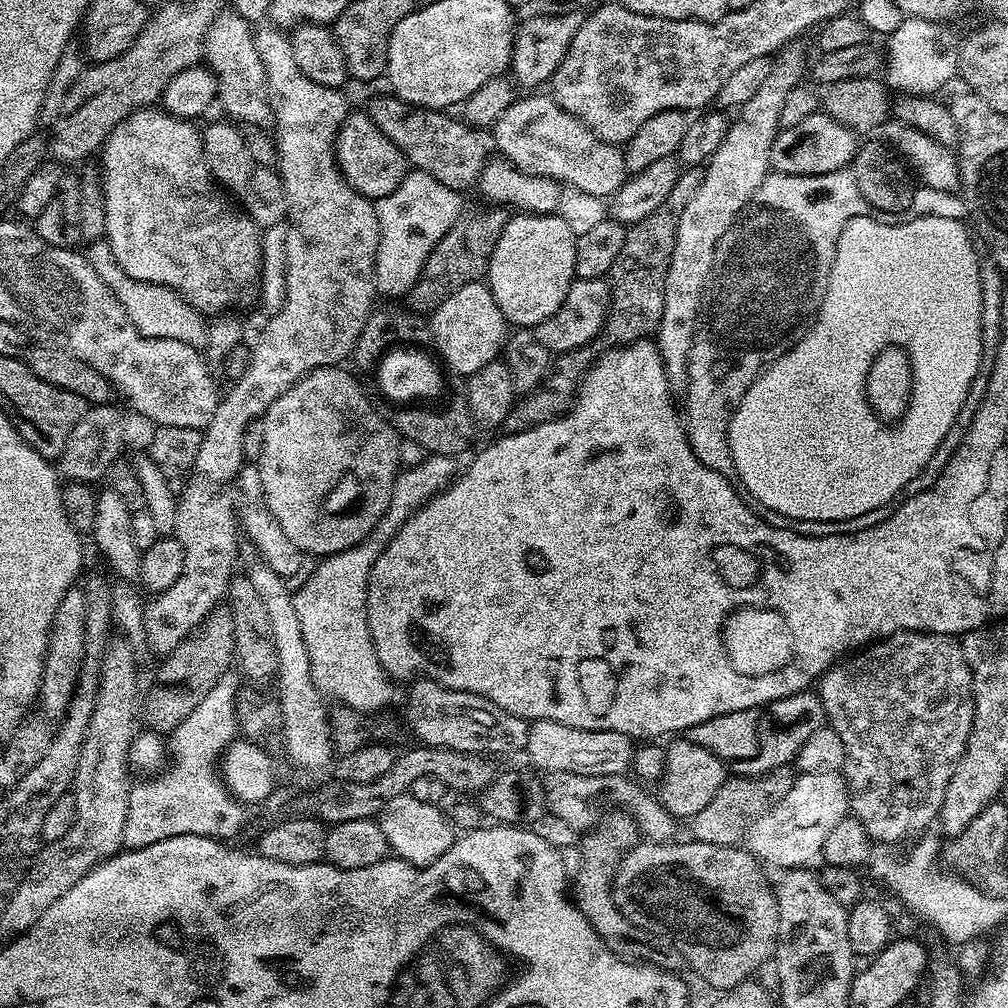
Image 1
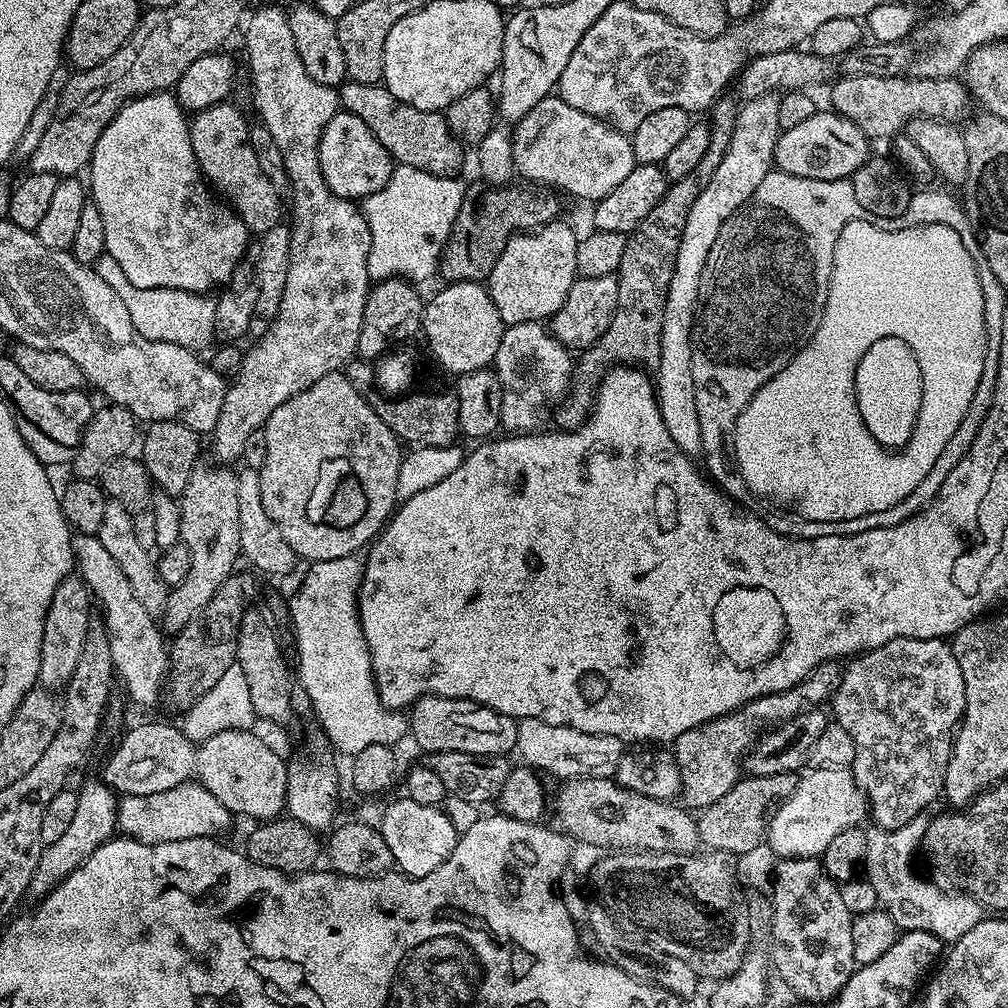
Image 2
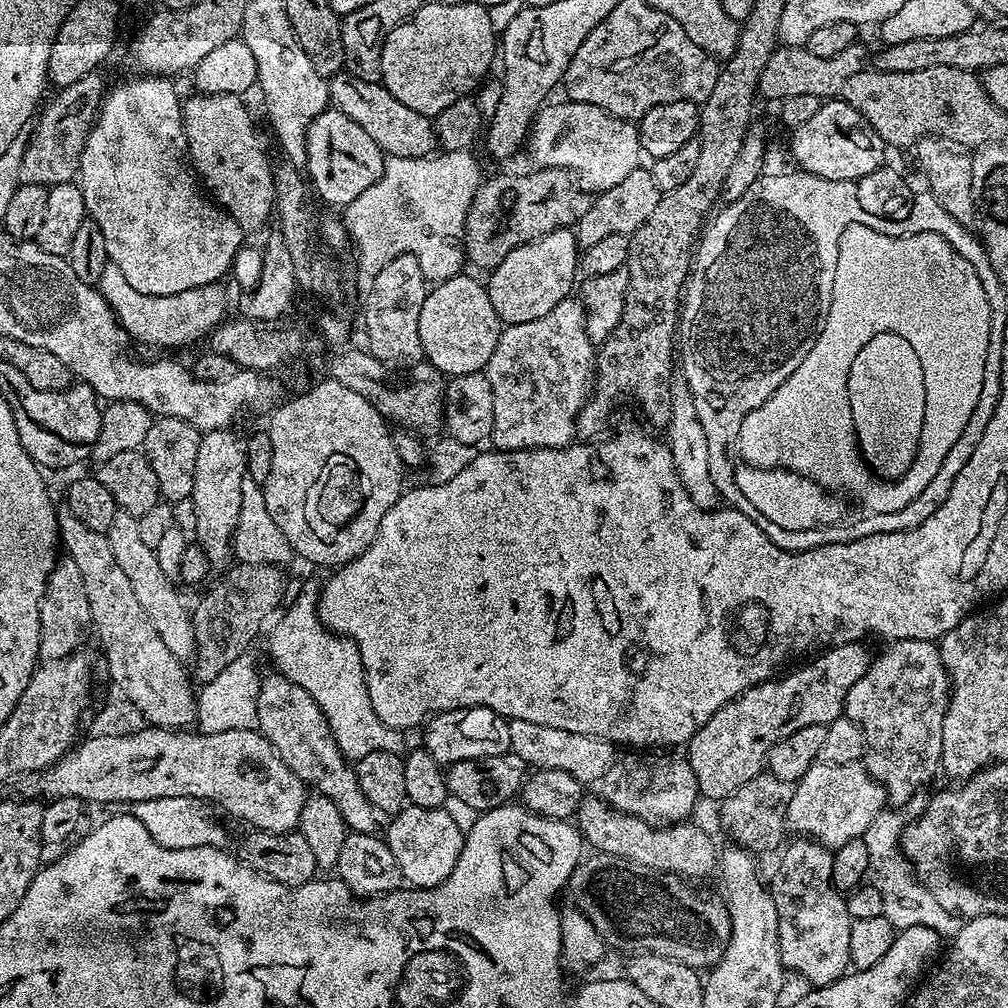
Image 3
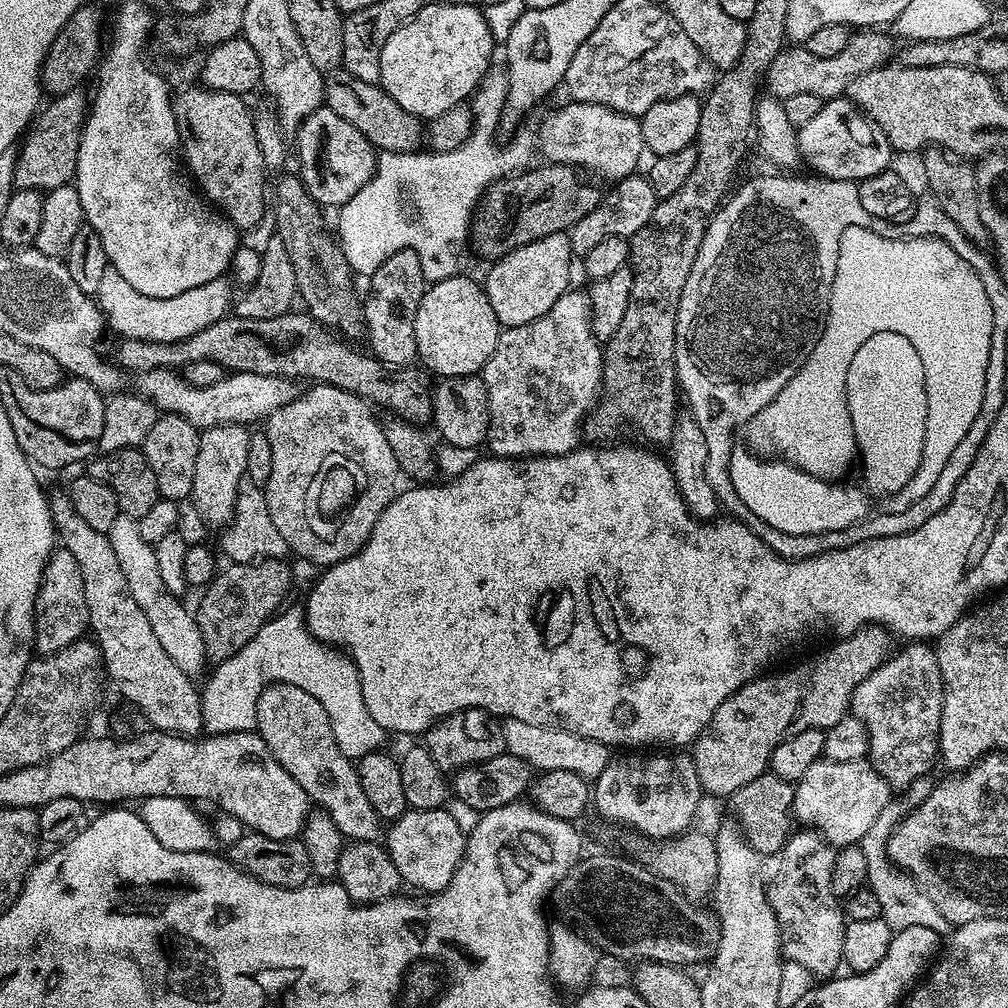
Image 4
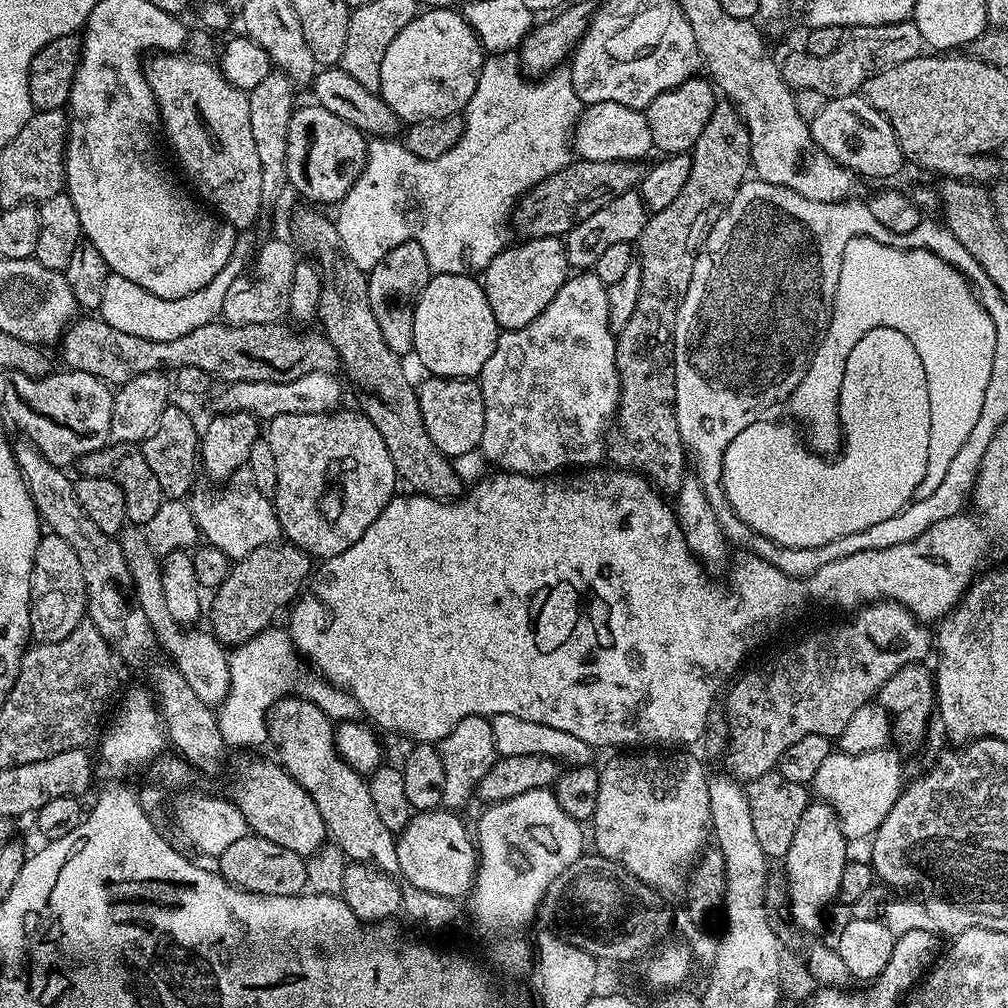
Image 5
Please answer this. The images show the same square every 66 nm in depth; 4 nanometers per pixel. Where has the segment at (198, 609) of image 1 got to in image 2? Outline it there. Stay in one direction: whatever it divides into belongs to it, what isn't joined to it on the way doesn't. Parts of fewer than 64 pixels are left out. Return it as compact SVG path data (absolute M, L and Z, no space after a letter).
M219 462L204 463L197 463L190 482L186 482L186 490L178 498L180 540L190 550L190 574L168 593L162 624L172 634L182 631L207 606L216 591L237 571L236 560L241 559L236 472Z

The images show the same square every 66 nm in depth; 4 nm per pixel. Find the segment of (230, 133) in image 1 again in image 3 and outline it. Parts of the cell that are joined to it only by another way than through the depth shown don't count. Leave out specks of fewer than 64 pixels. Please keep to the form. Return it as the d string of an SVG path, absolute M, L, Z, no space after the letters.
M192 94L182 104L184 114L184 133L188 139L188 159L195 175L202 181L203 187L210 193L211 199L238 222L244 233L263 229L274 216L276 199L272 181L273 165L268 164L264 152L260 149L260 140L256 137L256 128L252 125L252 116L243 104L240 96L230 94Z

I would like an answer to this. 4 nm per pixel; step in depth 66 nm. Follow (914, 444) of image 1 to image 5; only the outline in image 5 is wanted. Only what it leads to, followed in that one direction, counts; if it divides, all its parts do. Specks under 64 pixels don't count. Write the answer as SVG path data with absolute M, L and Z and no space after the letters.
M869 236L850 238L842 254L836 297L832 303L832 317L828 329L825 330L820 343L816 345L816 352L812 355L812 361L802 382L798 382L790 397L793 414L804 423L802 432L806 437L806 443L817 454L832 454L841 447L842 374L846 374L846 361L850 358L850 350L854 350L854 346L862 342L865 332L878 326L893 328L898 330L898 334L906 334L906 338L914 342L914 350L920 352L922 370L928 372L930 450L926 453L926 478L918 482L915 499L930 498L930 494L938 490L942 478L946 478L946 470L950 470L950 462L954 462L962 442L970 438L970 430L974 430L978 414L982 414L986 385L990 382L990 370L994 367L994 322L990 322L990 314L986 314L967 278L954 265L947 264L933 252L882 246L882 242L874 242L874 238Z

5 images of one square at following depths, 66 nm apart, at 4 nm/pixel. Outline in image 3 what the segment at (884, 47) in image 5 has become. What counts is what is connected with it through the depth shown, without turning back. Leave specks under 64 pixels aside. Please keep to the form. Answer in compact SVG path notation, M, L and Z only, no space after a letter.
M857 42L846 46L846 50L842 50L842 54L834 54L834 58L817 58L815 54L810 54L810 50L806 46L799 48L789 48L787 46L777 47L774 54L770 54L770 62L766 62L766 70L762 70L760 75L759 95L764 96L773 102L779 102L790 98L794 94L814 94L821 98L836 98L843 93L846 82L849 78L854 78L854 74L865 71L866 64L864 59L867 58L868 52L862 46L863 43Z

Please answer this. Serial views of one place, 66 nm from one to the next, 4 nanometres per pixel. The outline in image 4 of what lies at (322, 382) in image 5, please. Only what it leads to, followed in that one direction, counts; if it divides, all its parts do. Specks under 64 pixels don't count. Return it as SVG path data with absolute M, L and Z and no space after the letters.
M234 372L225 374L220 382L214 386L207 386L205 389L198 389L196 386L188 385L183 375L172 374L168 384L160 388L160 393L154 396L154 403L161 413L173 412L176 416L186 418L198 430L213 428L219 424L243 424L252 426L255 420L260 422L267 421L274 410L282 410L282 406L290 406L292 402L299 399L302 395L302 388L297 381L286 378L285 376L263 376L262 374L246 374L245 372Z

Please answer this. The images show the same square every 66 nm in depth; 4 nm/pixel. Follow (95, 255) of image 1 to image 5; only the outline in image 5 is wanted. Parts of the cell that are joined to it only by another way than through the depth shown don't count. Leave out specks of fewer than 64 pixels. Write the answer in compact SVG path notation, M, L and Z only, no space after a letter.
M237 239L224 269L214 274L214 278L206 282L202 290L194 290L194 294L186 294L182 298L162 298L158 294L142 290L142 286L130 282L130 278L110 274L102 286L99 319L114 326L114 330L122 330L122 334L138 334L138 338L150 338L154 342L170 342L174 338L182 338L182 334L190 334L190 330L198 330L198 326L215 324L223 317L226 294L238 277L245 275L249 264L248 246L244 239Z

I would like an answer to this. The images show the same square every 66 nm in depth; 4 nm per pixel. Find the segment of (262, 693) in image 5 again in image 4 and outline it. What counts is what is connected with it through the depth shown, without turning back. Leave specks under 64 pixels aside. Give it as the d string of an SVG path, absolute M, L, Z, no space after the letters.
M285 607L272 619L265 622L254 638L236 654L226 657L215 665L208 685L203 685L200 693L204 728L209 733L251 732L256 727L256 707L258 698L269 684L289 684L314 694L322 702L322 710L332 723L334 738L353 762L364 755L383 749L386 733L366 710L366 698L362 698L362 682L351 656L321 644L313 638L304 619L303 607Z

